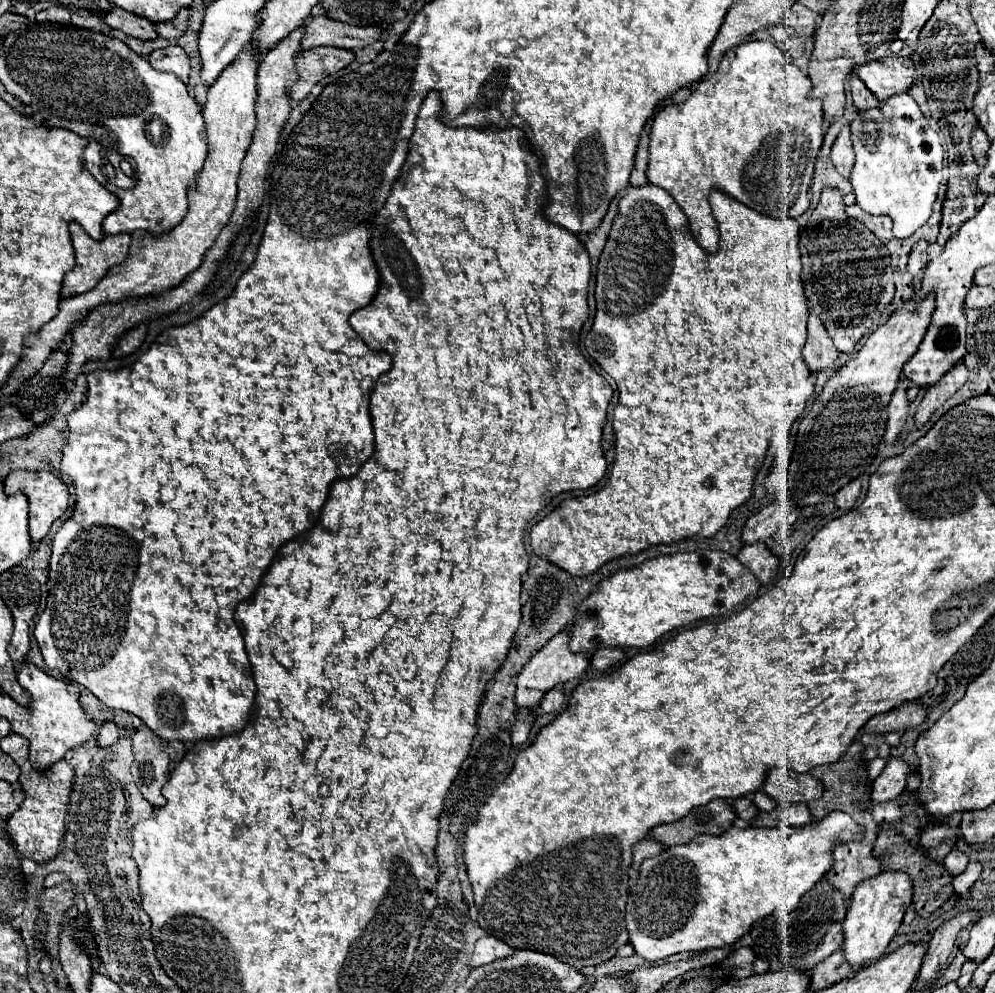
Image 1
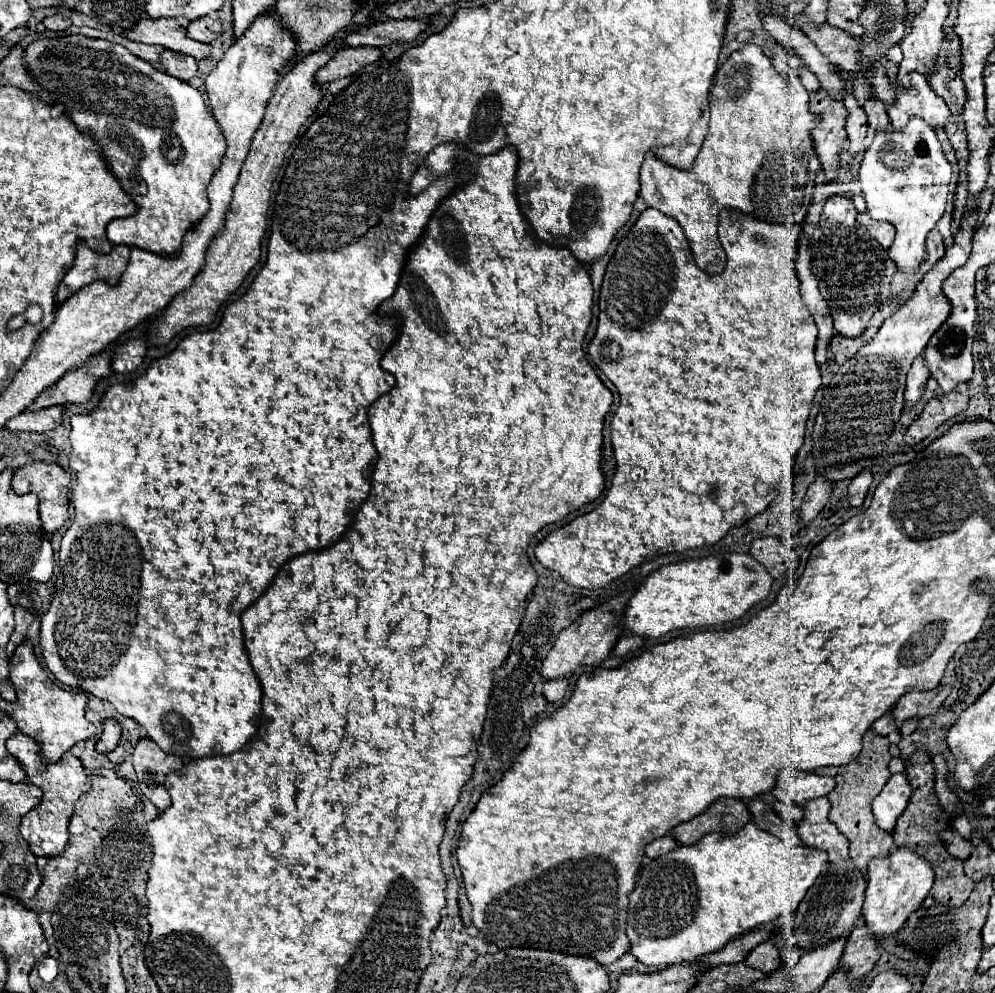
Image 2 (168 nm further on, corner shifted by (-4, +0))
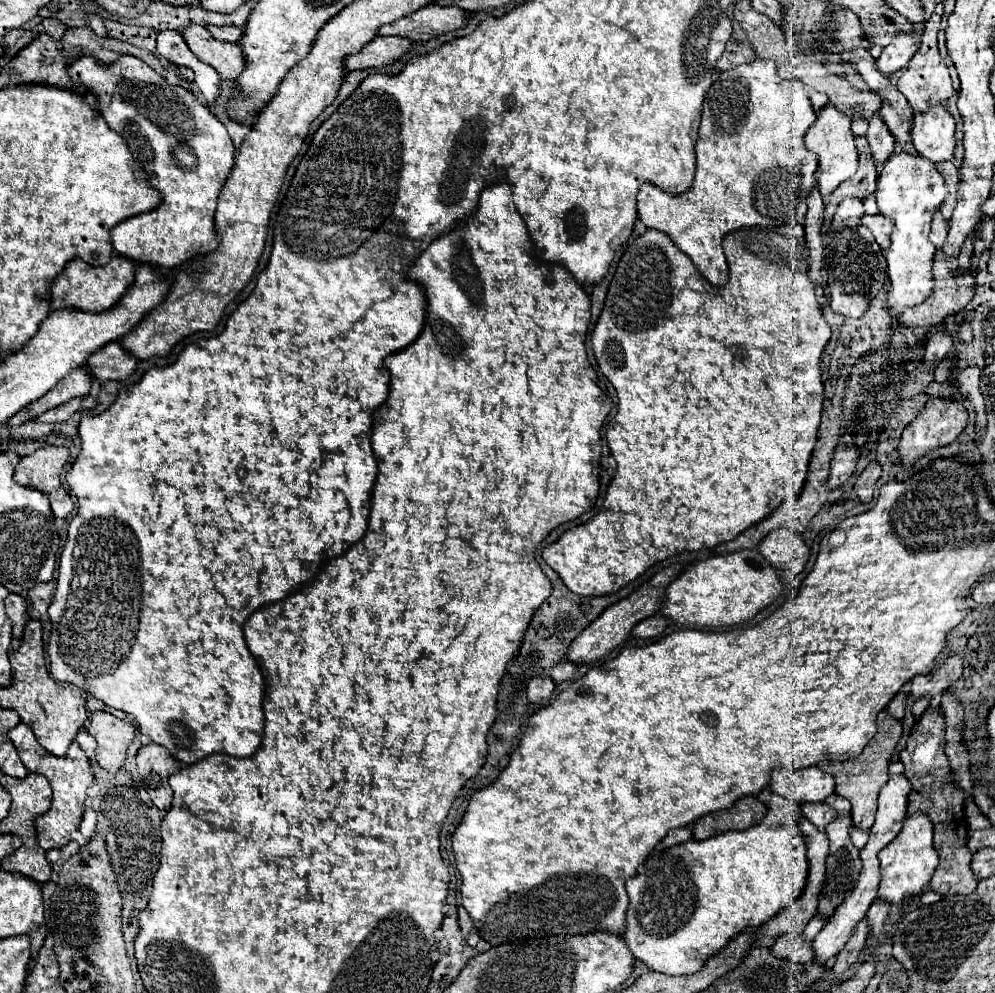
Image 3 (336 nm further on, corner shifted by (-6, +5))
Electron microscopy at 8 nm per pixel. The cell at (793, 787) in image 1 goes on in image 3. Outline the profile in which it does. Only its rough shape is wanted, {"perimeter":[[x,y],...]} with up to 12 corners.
{"perimeter":[[775,768],[773,792],[797,802],[823,802],[835,792],[831,774]]}

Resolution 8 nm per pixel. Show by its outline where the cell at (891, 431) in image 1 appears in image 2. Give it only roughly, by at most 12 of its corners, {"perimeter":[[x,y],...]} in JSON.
{"perimeter":[[913,361],[905,383],[905,409],[925,393],[929,371]]}

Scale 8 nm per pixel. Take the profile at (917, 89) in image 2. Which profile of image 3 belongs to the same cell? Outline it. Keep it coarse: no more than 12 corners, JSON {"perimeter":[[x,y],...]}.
{"perimeter":[[945,106],[913,118],[917,152],[953,160],[955,120]]}

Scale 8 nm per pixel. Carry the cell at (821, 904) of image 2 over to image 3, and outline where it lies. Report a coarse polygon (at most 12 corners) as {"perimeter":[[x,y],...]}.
{"perimeter":[[825,802],[839,818],[825,830],[827,858],[819,914],[829,918],[859,878],[859,850],[849,838],[851,804]]}

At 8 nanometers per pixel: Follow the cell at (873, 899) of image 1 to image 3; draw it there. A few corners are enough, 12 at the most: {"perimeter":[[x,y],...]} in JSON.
{"perimeter":[[927,814],[879,852],[879,900],[903,904],[939,864]]}

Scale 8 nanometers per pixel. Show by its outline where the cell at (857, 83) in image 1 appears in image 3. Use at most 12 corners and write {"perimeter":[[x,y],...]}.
{"perimeter":[[869,118],[869,140],[877,172],[895,150],[895,138],[879,118]]}

